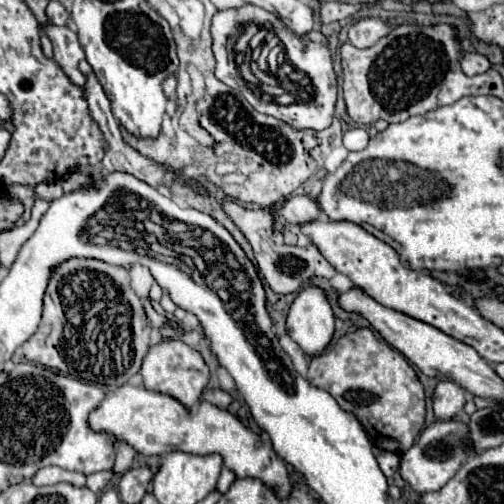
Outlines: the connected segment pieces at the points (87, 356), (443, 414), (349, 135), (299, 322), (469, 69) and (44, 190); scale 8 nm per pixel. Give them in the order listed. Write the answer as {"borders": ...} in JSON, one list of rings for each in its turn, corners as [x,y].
{"borders":[[[[67,259],[53,267],[51,279],[43,297],[43,319],[37,333],[23,343],[23,355],[27,361],[55,367],[75,379],[91,381],[107,387],[119,387],[139,373],[143,357],[149,351],[151,325],[143,311],[141,299],[135,295],[129,283],[129,273],[123,267],[103,263],[99,259]]],[[[445,379],[439,381],[435,385],[435,393],[433,393],[433,413],[439,421],[447,421],[453,419],[465,405],[465,393],[463,387],[459,387],[457,383]]],[[[353,127],[353,129],[345,131],[345,135],[343,135],[343,145],[349,151],[361,151],[367,147],[367,143],[369,143],[369,135],[361,127]]],[[[305,287],[287,315],[287,333],[309,357],[325,351],[333,337],[335,315],[319,287]]],[[[465,53],[461,59],[461,67],[465,75],[479,75],[479,73],[485,73],[491,67],[491,63],[487,57],[479,53]]],[[[53,181],[53,183],[39,183],[35,187],[35,193],[37,197],[45,199],[45,201],[53,201],[55,197],[61,197],[63,195],[63,187],[59,181]]]]}

